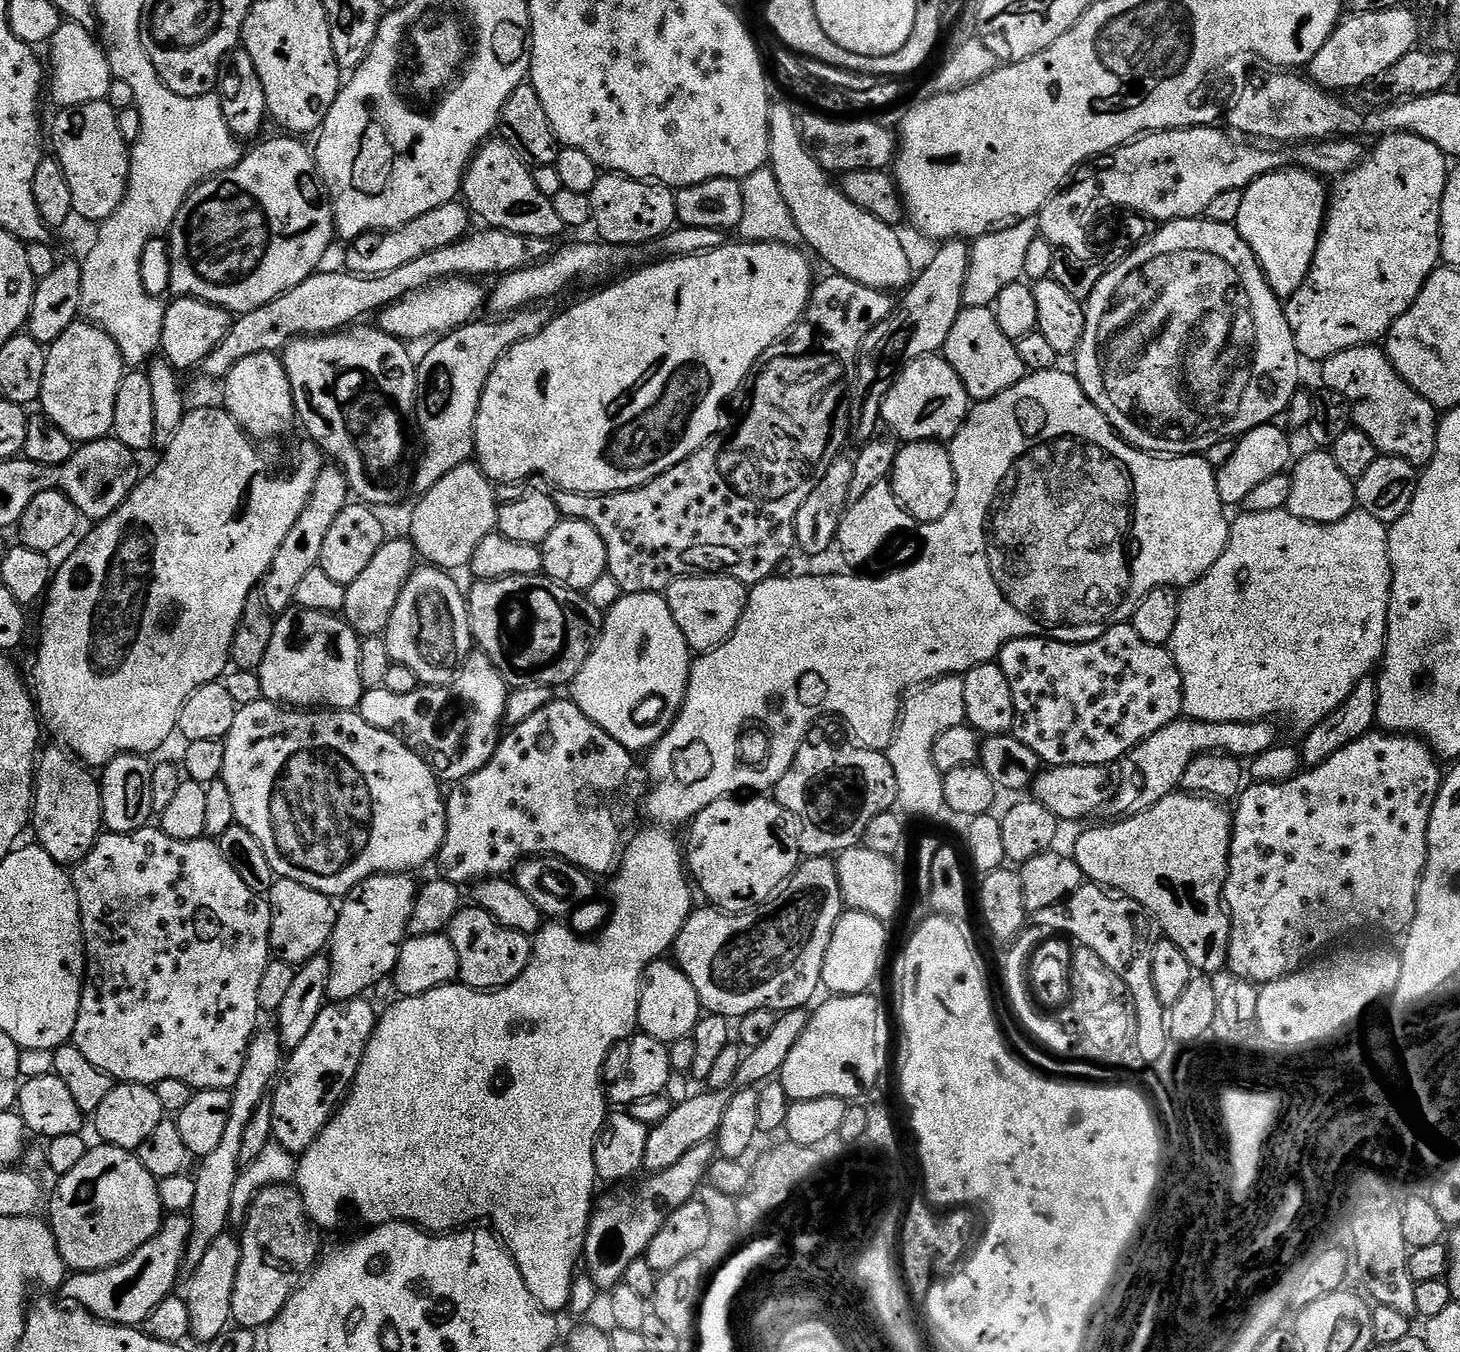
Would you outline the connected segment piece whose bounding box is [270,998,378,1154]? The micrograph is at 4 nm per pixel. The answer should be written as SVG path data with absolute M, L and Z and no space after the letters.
M368 998L327 1003L302 1046L291 1049L270 1096L275 1143L294 1154L303 1154L336 1115L336 1109L356 1082L358 1066L376 1029L378 1008L375 1007Z

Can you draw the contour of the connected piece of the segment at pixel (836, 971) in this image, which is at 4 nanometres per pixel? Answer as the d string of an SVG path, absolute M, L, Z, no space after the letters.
M845 911L834 926L830 946L826 950L826 962L822 966L822 984L829 988L832 996L862 996L880 976L880 967L884 964L884 955L888 952L888 932L885 921L874 918L865 912Z

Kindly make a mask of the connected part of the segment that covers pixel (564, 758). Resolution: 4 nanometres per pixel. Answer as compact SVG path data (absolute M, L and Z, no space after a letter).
M552 699L538 714L530 714L526 722L505 731L490 762L447 793L448 829L438 857L443 879L467 886L489 878L504 878L530 856L559 856L593 877L615 873L626 836L624 840L624 816L612 812L611 800L631 782L636 772L632 760L633 753L590 722L571 699Z

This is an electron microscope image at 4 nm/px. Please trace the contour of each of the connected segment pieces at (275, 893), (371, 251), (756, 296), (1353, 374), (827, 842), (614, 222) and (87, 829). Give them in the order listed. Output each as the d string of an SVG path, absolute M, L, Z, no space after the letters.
M280 878L272 885L272 891L267 893L266 899L272 907L270 948L279 959L299 966L321 955L331 945L338 911L337 901L333 897L302 886L302 882Z
M453 202L430 210L422 214L422 218L414 218L414 222L406 222L406 226L390 232L368 232L347 245L347 271L358 276L390 274L390 270L398 270L398 266L406 266L406 262L414 262L414 258L422 258L434 250L442 250L442 246L456 244L470 231L468 216L469 209L463 203Z
M737 243L723 244L718 250L703 252L700 256L677 256L649 263L636 270L641 272L633 271L628 274L633 276L625 275L620 278L625 280L620 280L617 284L578 301L561 316L553 315L537 336L514 345L501 358L498 366L494 366L478 406L474 456L480 469L488 475L488 479L499 482L524 480L527 476L540 475L553 480L557 484L555 487L565 492L625 492L631 488L640 488L666 470L678 466L678 462L693 456L711 436L717 435L721 431L720 411L723 410L724 403L739 388L745 387L748 377L752 375L752 367L758 362L761 354L770 350L770 346L781 343L788 333L805 319L808 300L812 297L814 287L812 264L803 256L804 252L799 247L786 244Z
M1365 346L1342 350L1329 360L1323 361L1322 368L1324 368L1323 387L1344 397L1350 405L1350 416L1355 427L1362 429L1371 438L1377 453L1401 456L1403 460L1409 460L1417 466L1427 466L1432 461L1436 453L1437 409L1433 408L1430 402L1426 402L1426 398L1422 398L1396 373L1383 347Z
M814 726L808 731L808 736L802 742L790 770L782 774L774 789L776 803L803 825L800 833L800 850L808 858L832 858L848 848L857 847L864 839L866 826L870 826L870 818L874 818L874 814L889 811L897 803L894 770L885 753L865 748L863 744L851 739L848 741L836 728L820 727Z
M601 174L590 193L592 224L605 244L643 246L672 231L677 223L676 192L657 183L631 180L619 174Z
M63 746L55 747L45 747L38 760L30 828L36 831L35 843L44 848L54 862L75 866L88 857L102 835L100 781L83 760Z

